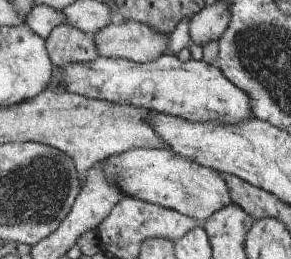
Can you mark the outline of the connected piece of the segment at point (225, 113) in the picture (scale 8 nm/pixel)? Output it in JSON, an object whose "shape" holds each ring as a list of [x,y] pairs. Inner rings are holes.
{"shape":[[[166,54],[147,63],[98,56],[92,62],[66,64],[64,68],[55,68],[51,80],[54,78],[64,84],[68,93],[184,117],[192,122],[220,120],[224,124],[236,124],[240,120],[253,117],[248,93],[232,84],[220,69],[203,60],[190,59],[181,62],[174,54]]]}

